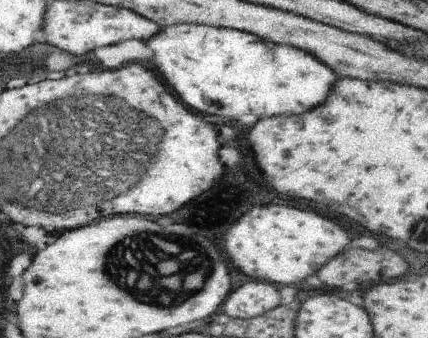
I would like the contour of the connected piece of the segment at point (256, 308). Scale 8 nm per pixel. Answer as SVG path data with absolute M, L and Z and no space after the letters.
M249 281L234 289L221 311L236 319L251 320L262 317L282 305L281 294L275 284Z

